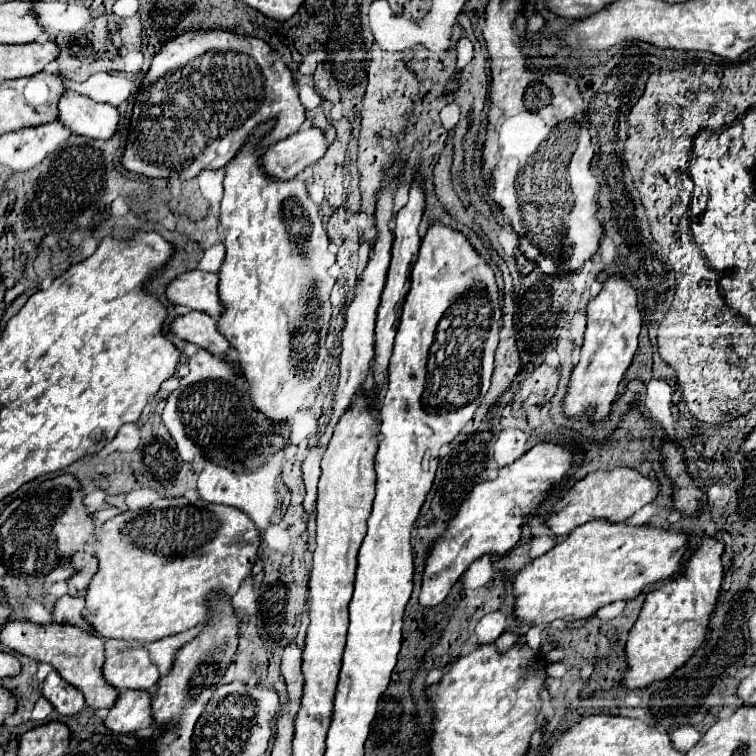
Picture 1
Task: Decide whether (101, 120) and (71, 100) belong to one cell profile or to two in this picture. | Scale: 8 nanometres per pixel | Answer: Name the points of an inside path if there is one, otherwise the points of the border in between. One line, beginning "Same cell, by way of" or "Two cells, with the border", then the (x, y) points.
Same cell, by way of (95, 125)

